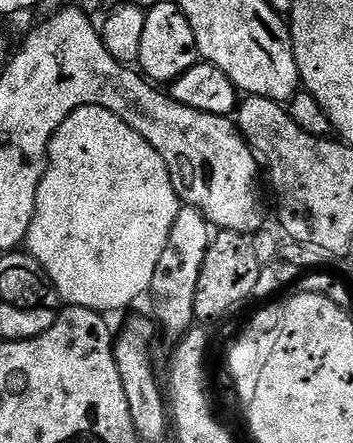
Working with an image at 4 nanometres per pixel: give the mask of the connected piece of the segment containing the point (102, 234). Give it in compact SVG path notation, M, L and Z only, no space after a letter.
M86 106L85 108L79 108L74 110L70 114L70 118L66 118L66 122L62 122L62 126L59 130L52 135L52 141L48 147L48 162L49 165L44 170L44 177L42 182L38 186L38 198L36 199L36 216L30 222L30 230L28 231L28 239L26 241L26 251L28 255L33 256L37 262L42 266L42 270L50 278L50 282L54 287L56 287L56 293L61 298L61 301L65 305L71 306L73 308L89 308L95 312L101 314L109 314L108 312L116 312L119 308L128 308L140 295L145 295L148 292L148 287L150 282L154 282L154 269L158 266L158 258L162 255L162 250L166 247L166 238L170 238L170 226L174 226L174 218L178 218L178 210L182 206L182 201L179 196L176 195L174 190L174 182L172 181L172 175L170 170L166 166L166 162L162 162L162 154L158 154L154 150L154 146L150 146L150 142L146 142L146 138L142 138L142 134L138 134L134 130L130 130L130 126L126 126L126 122L122 122L122 118L118 118L114 114L110 114L110 110L105 108L99 108L98 106Z

